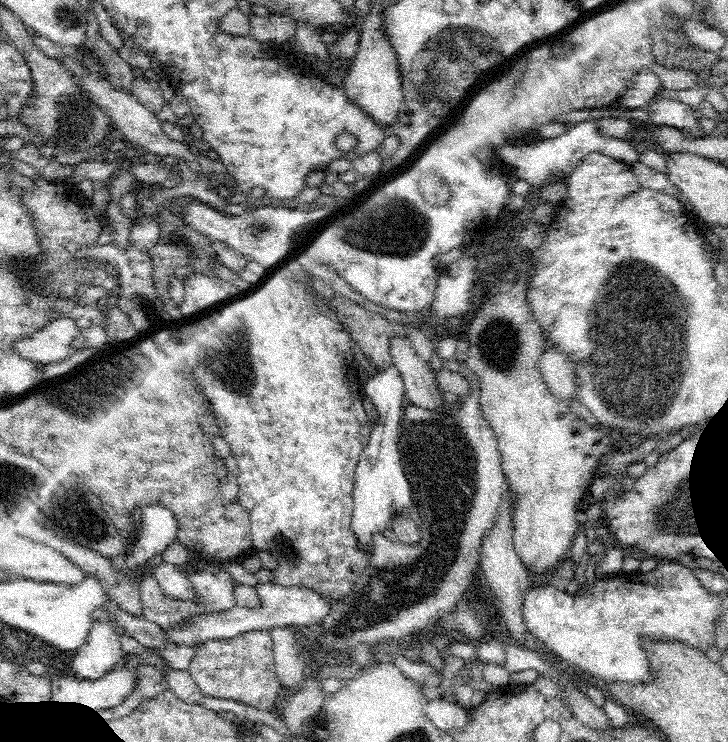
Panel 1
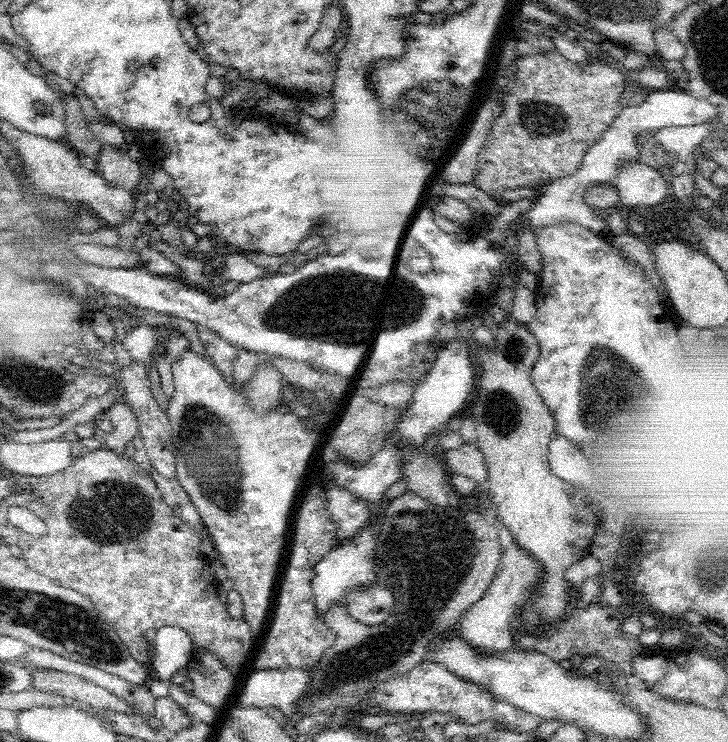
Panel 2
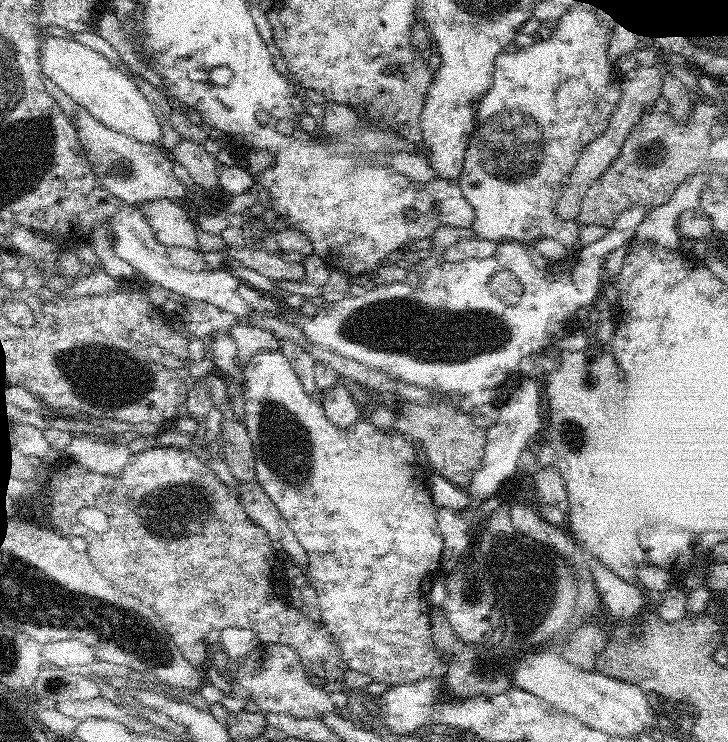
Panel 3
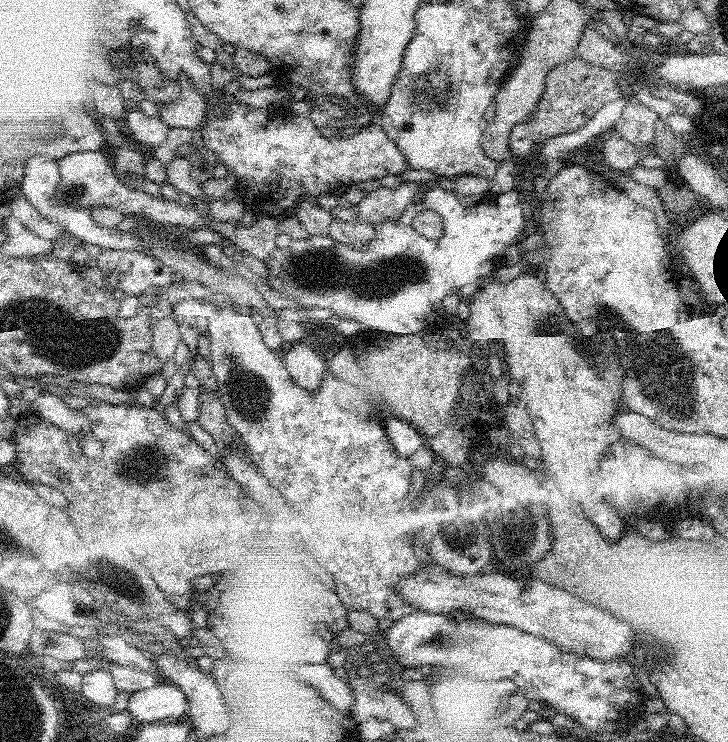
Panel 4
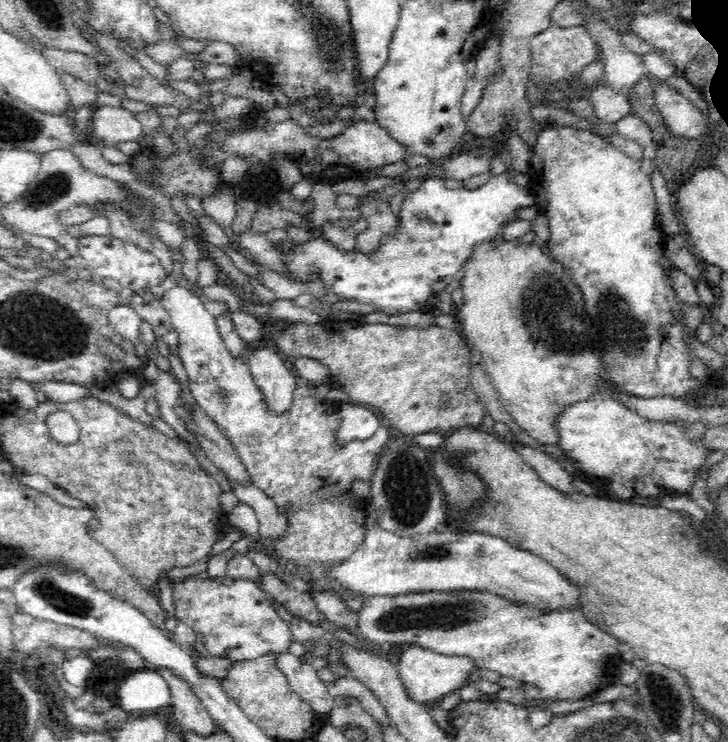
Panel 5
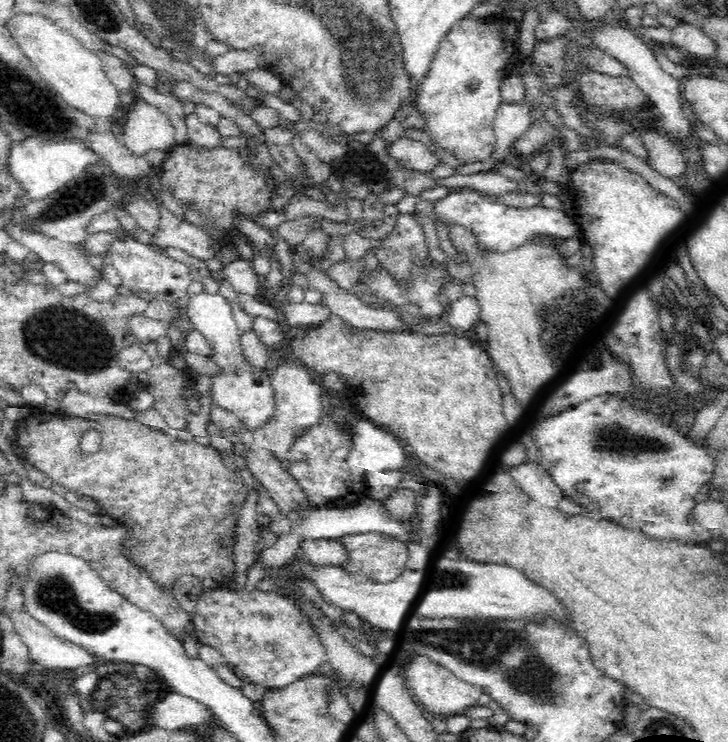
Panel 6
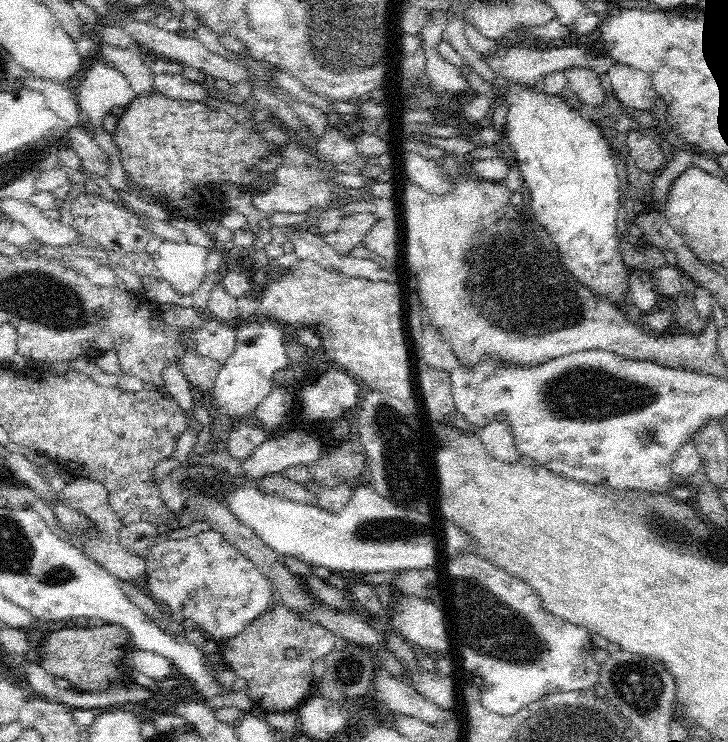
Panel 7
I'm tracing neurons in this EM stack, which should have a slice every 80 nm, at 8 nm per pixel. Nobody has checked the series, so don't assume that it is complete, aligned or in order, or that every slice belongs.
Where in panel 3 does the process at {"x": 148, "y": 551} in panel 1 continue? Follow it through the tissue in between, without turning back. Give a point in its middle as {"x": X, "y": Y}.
{"x": 236, "y": 642}

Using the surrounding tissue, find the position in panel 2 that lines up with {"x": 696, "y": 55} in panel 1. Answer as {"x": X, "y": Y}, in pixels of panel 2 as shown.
{"x": 670, "y": 125}

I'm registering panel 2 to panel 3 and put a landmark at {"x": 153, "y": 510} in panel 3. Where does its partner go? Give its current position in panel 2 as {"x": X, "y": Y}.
{"x": 88, "y": 511}

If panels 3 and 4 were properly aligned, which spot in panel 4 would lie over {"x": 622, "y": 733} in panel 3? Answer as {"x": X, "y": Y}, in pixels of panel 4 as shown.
{"x": 614, "y": 665}

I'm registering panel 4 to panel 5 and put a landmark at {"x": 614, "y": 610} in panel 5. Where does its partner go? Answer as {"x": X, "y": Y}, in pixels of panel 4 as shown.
{"x": 645, "y": 651}

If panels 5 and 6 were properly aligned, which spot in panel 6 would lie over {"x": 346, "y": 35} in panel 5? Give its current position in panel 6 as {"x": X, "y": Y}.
{"x": 383, "y": 46}

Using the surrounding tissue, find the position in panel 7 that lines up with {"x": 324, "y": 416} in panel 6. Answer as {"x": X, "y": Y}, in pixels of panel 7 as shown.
{"x": 292, "y": 357}

